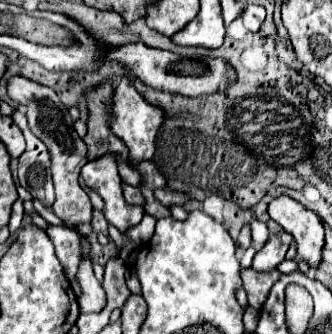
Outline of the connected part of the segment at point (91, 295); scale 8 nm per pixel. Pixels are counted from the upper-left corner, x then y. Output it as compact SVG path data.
M82 238L82 242L84 242L84 260L78 270L78 280L80 280L84 294L78 298L80 312L100 312L106 306L106 292L92 272L92 262L88 260L90 244L86 242L86 238Z

